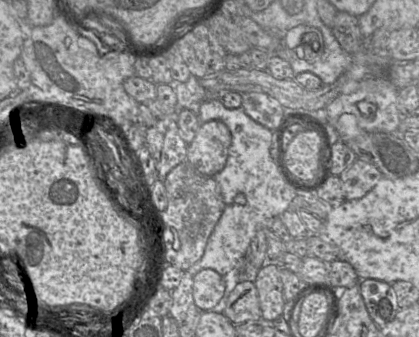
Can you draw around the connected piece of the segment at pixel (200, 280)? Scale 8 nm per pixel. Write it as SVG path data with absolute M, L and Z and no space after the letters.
M203 269L193 276L193 300L202 312L219 307L229 289L229 277L224 277L213 269Z

